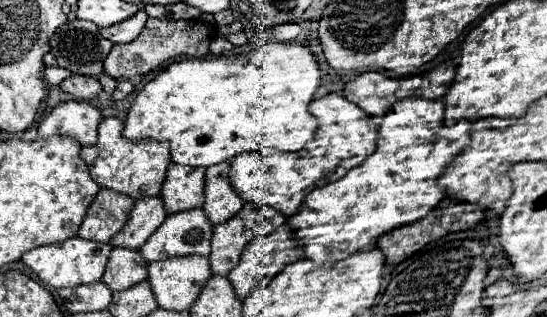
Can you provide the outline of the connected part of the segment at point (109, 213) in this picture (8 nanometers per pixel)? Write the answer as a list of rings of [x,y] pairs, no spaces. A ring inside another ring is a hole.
[[[102,188],[94,202],[90,204],[78,236],[94,242],[108,242],[116,232],[120,232],[128,220],[134,200],[122,196],[114,190]]]

